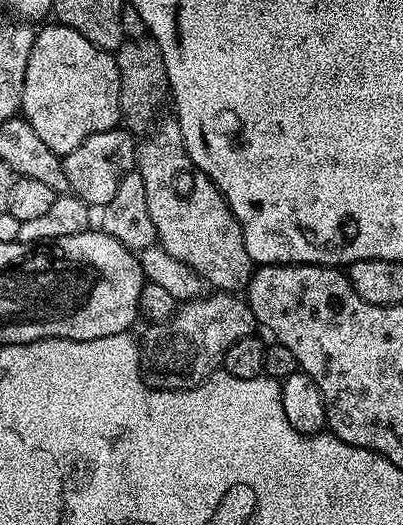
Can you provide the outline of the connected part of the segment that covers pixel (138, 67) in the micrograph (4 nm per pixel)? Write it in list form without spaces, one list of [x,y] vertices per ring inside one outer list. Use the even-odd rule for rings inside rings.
[[[151,36],[131,38],[121,43],[115,52],[121,77],[121,117],[134,135],[145,136],[158,125],[157,113],[170,97],[169,77],[163,64],[163,52]],[[141,134],[141,135],[140,135]]]

